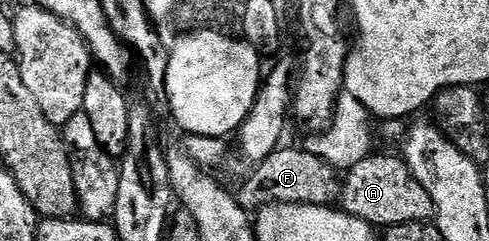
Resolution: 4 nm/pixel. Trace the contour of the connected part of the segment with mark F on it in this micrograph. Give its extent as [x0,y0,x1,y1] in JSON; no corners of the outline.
[236,146,343,213]

